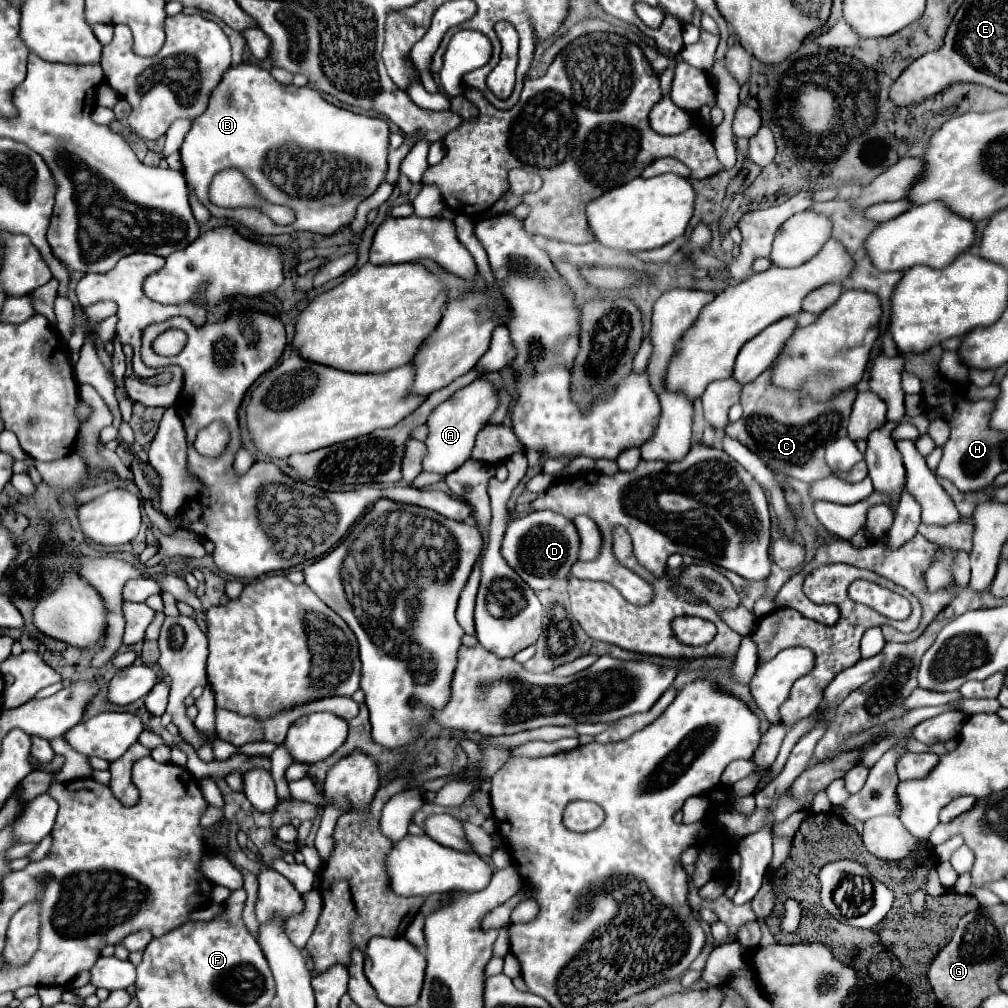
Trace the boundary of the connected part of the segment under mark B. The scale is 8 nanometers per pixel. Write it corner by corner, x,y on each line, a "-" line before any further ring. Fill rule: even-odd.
238,64
230,66
224,72
222,82
218,82
212,90
210,104
206,112
192,122
192,128
188,130
184,144
180,148
180,156
188,184
212,216
236,220
256,234
316,232
328,236
334,234
338,228
348,226
356,214
358,204
370,194
374,194
374,190
384,182
388,168
388,134
388,124
382,118
370,118
338,108
326,102
312,86
282,86
272,78
272,74
266,68
260,68
256,64
-
224,168
242,170
244,176
258,188
258,192
266,196
272,204
284,204
292,208
296,214
294,224
278,226
256,208
214,206
208,200
208,186
212,182
212,174

